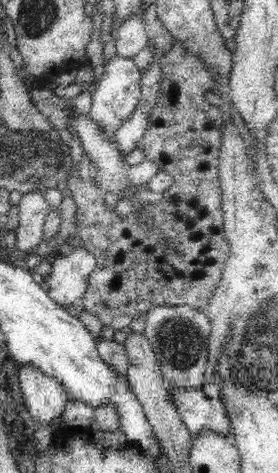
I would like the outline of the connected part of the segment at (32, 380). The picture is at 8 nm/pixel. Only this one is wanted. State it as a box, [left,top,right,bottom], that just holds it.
[19,363,69,425]

